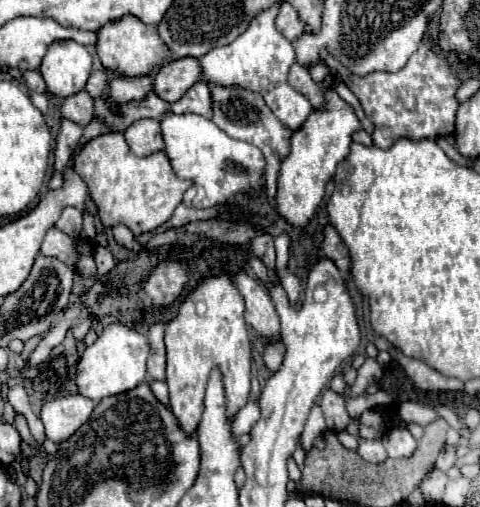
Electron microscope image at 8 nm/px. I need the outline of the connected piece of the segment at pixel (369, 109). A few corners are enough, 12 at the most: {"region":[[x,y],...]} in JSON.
{"region":[[425,38],[399,72],[323,62],[373,120],[373,144],[453,134],[459,88]]}

